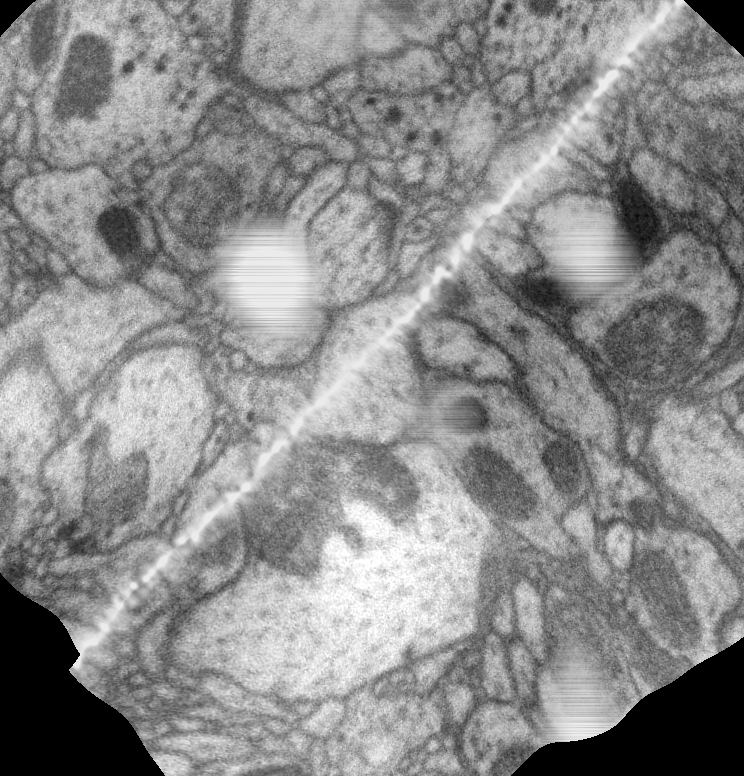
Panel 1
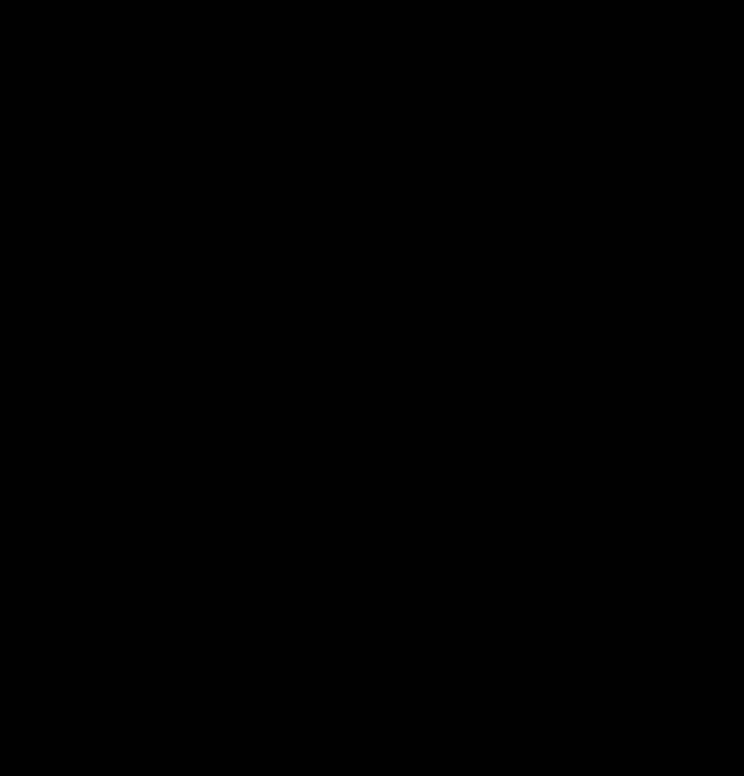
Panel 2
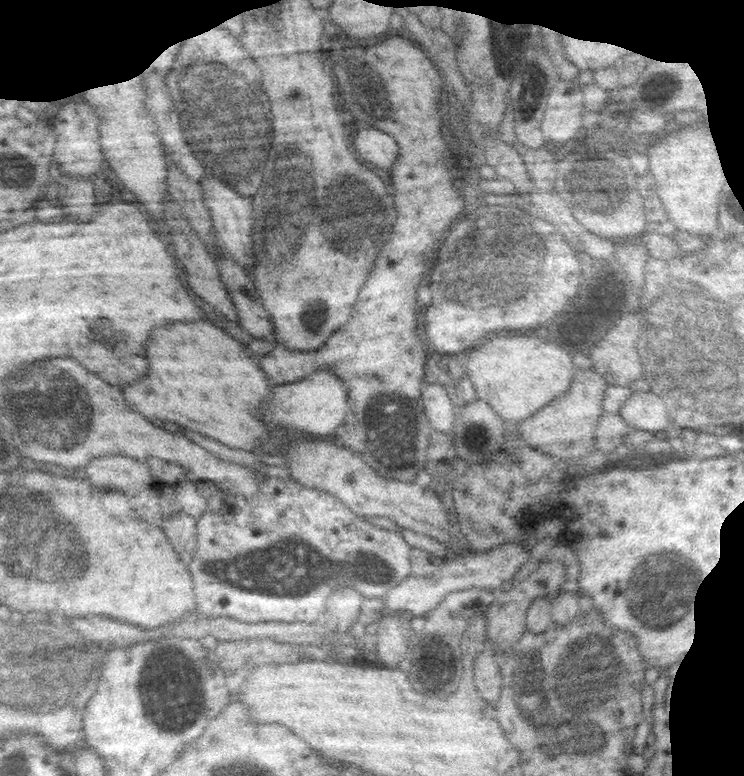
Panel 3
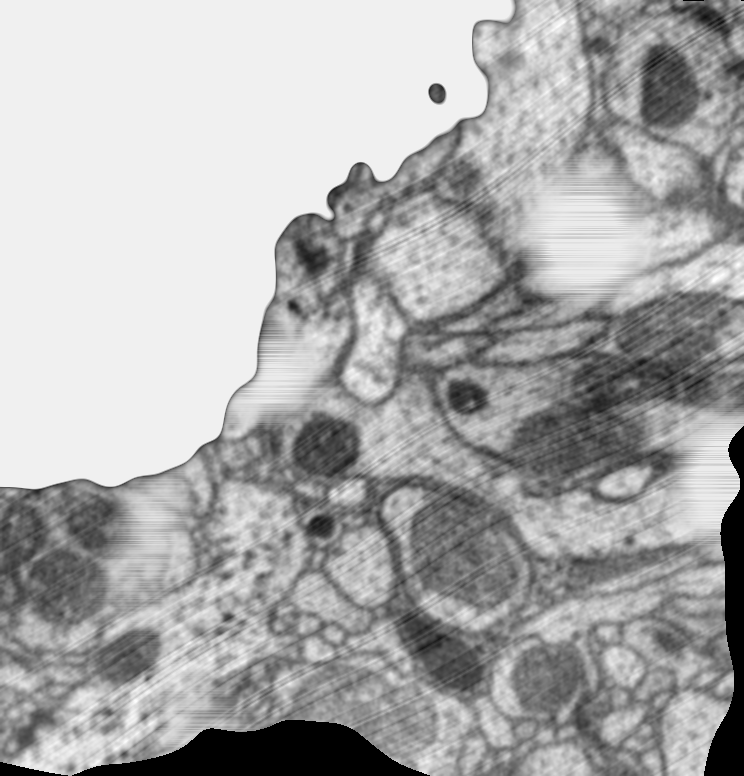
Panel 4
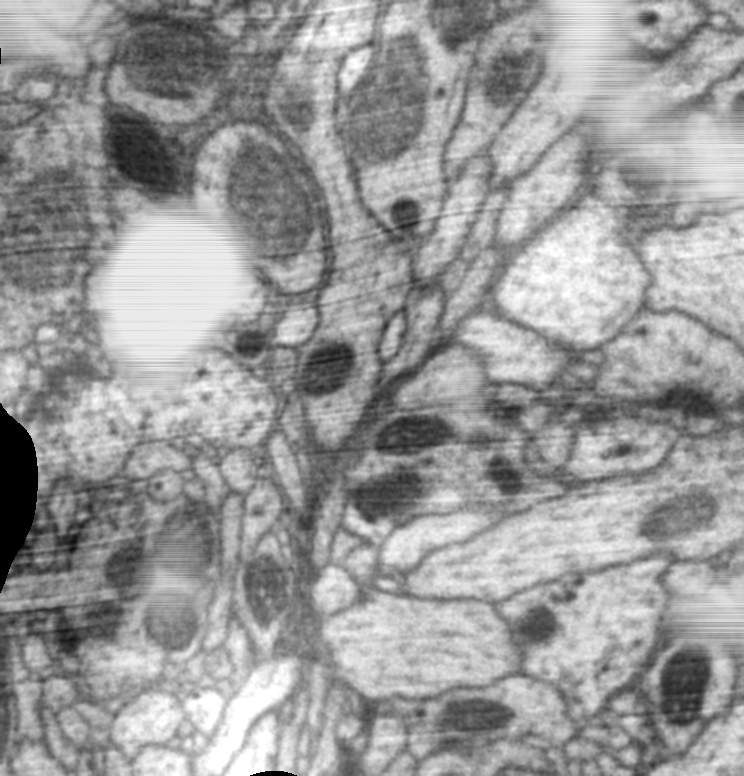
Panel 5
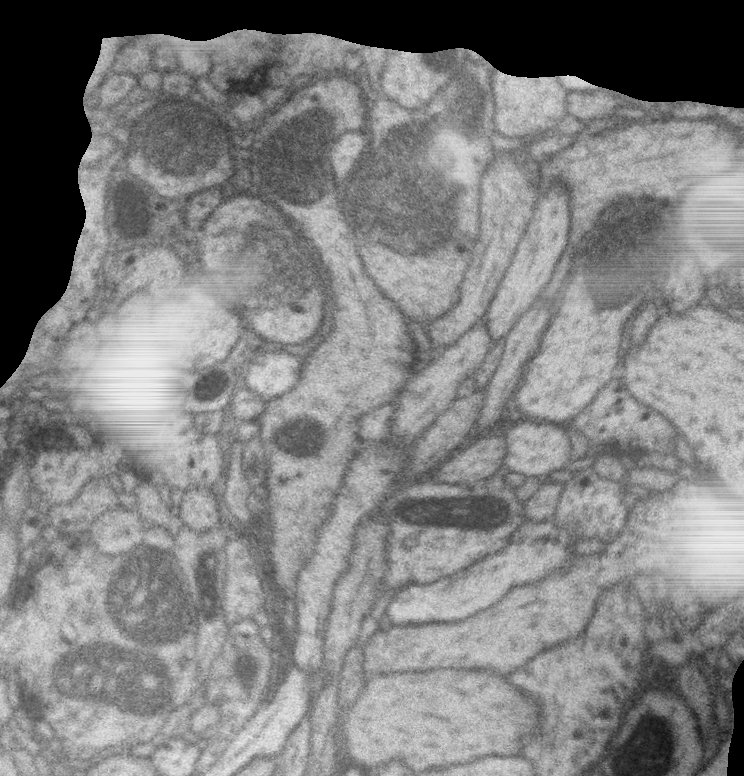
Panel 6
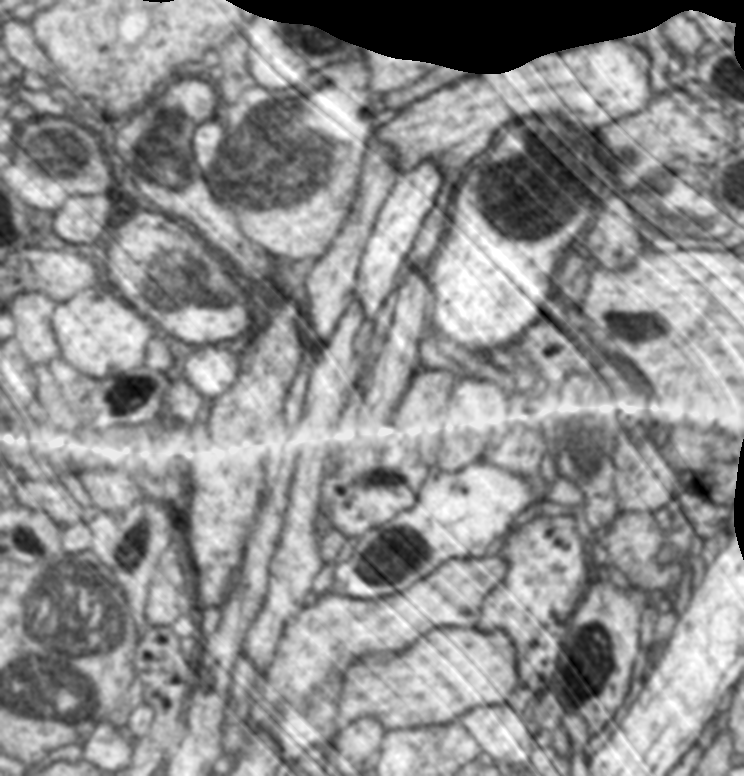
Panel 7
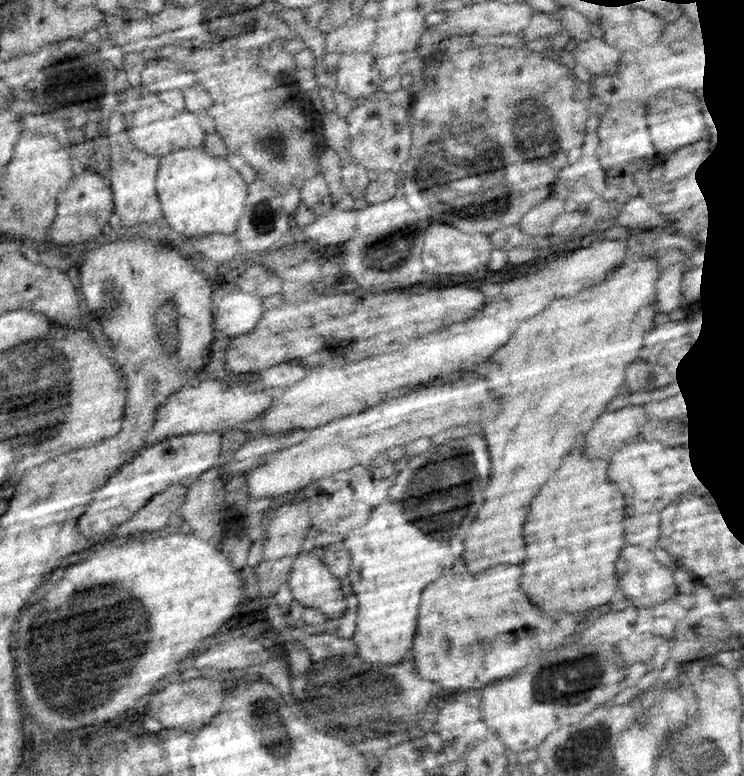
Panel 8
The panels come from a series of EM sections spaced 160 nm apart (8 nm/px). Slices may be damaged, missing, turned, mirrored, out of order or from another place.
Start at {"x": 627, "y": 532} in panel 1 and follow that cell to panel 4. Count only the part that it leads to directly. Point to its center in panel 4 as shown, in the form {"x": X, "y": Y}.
{"x": 625, "y": 482}

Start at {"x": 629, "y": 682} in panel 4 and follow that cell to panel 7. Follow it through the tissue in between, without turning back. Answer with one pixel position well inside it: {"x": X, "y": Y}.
{"x": 22, "y": 47}

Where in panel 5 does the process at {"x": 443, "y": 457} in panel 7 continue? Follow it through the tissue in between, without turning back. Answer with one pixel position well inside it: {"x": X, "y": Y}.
{"x": 553, "y": 437}

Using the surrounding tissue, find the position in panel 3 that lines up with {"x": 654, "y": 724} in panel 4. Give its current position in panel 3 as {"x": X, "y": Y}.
{"x": 612, "y": 63}

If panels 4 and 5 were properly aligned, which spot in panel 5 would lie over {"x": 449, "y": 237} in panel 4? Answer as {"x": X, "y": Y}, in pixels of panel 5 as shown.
{"x": 588, "y": 297}

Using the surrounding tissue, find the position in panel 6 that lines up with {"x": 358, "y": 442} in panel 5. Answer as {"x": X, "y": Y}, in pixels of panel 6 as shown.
{"x": 336, "y": 516}

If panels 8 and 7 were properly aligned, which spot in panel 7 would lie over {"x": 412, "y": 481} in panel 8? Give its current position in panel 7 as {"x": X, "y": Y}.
{"x": 385, "y": 529}

